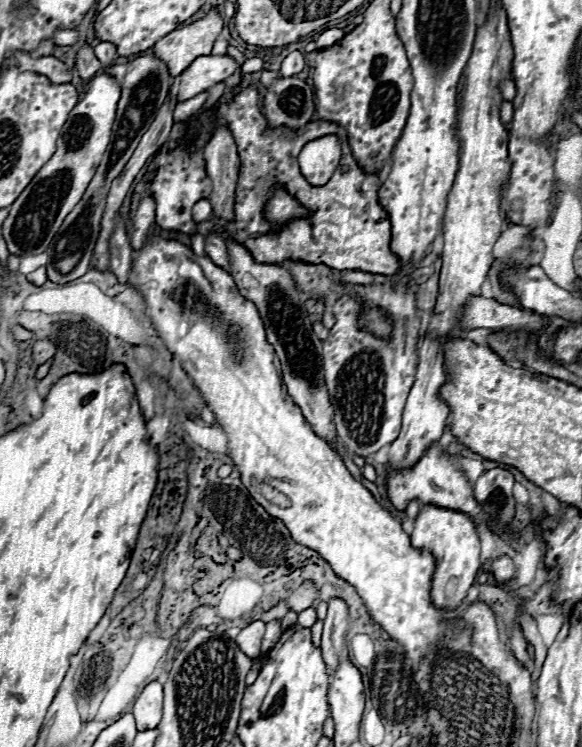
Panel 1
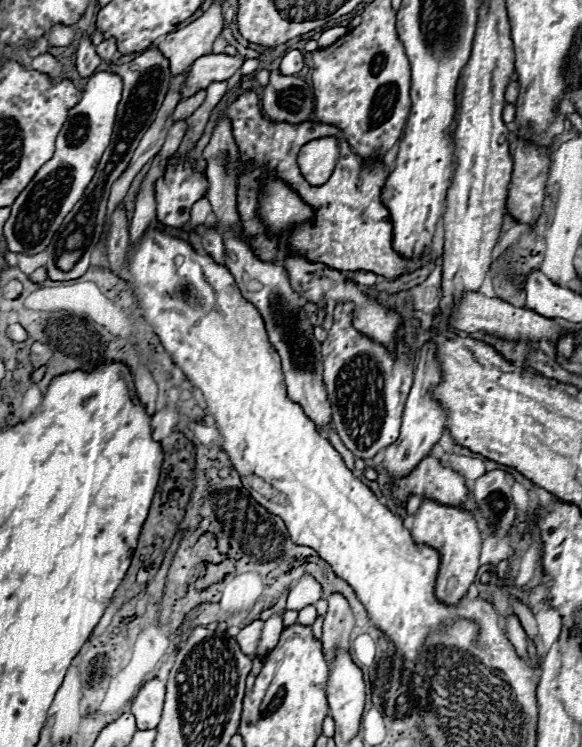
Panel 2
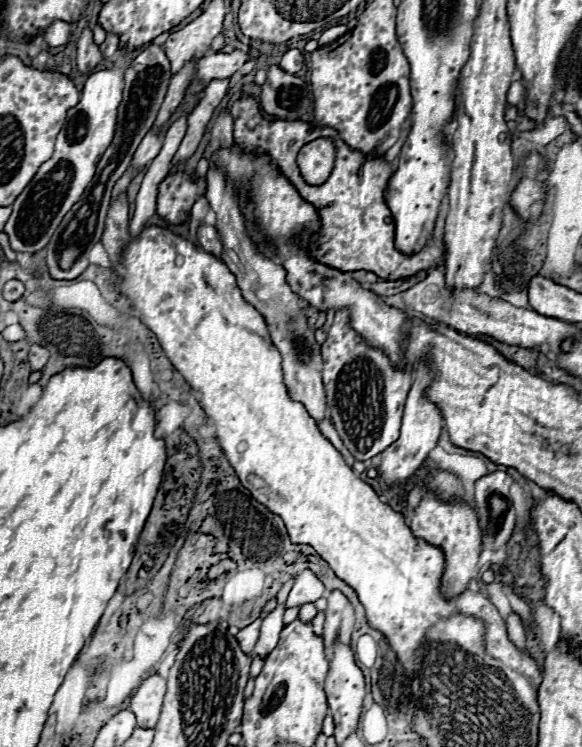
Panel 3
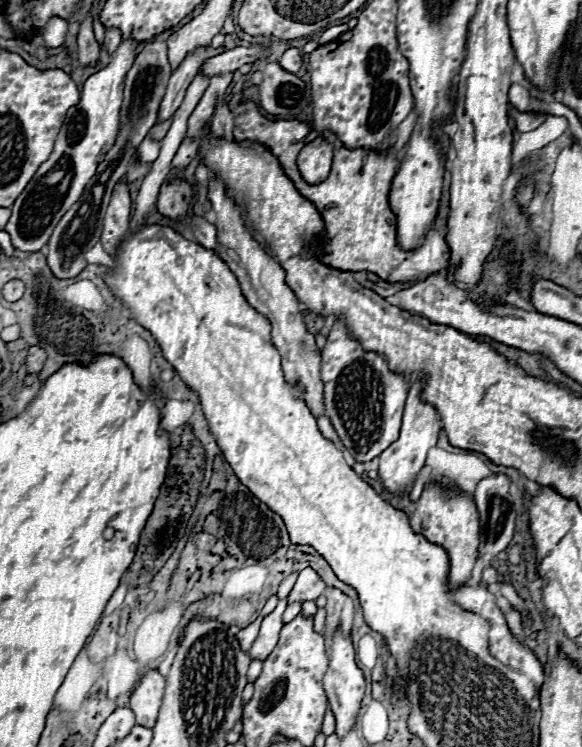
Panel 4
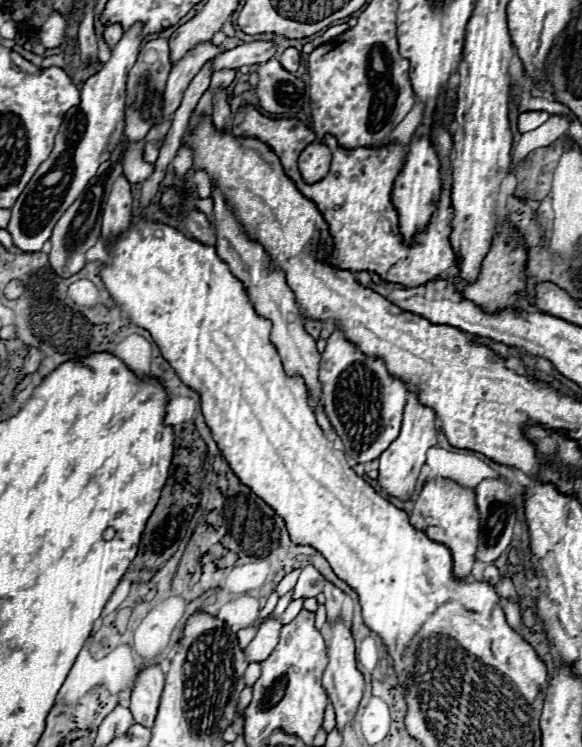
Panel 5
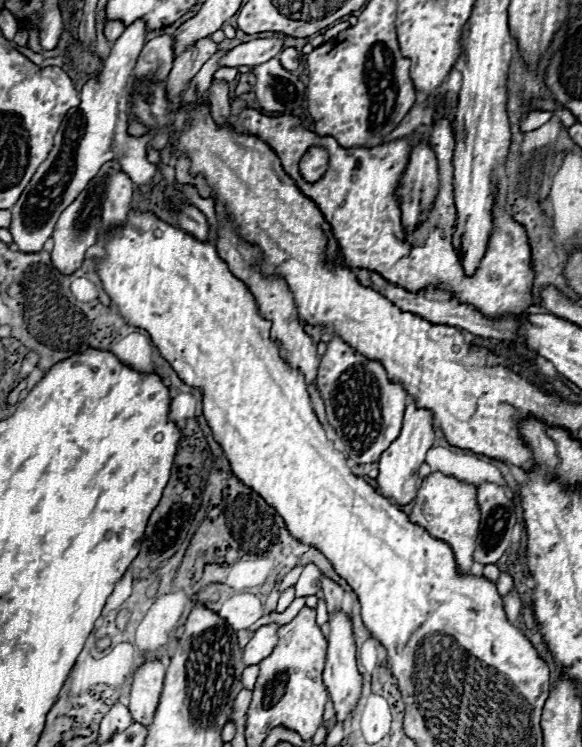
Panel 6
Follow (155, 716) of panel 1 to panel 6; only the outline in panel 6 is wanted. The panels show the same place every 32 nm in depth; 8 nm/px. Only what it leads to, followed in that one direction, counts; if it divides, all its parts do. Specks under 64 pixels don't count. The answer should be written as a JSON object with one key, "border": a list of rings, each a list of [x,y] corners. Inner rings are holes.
{"border":[[[148,660],[138,666],[130,692],[130,712],[134,722],[150,726],[164,686],[164,666],[160,660]]]}

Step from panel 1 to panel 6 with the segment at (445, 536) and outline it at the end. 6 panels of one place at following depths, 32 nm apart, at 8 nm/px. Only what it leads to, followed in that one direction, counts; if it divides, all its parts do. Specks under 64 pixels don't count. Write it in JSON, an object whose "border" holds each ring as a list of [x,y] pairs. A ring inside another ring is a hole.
{"border":[[[430,474],[424,478],[418,496],[414,500],[414,508],[410,512],[410,522],[426,528],[430,536],[446,542],[456,558],[456,570],[460,574],[470,574],[472,568],[472,554],[476,550],[476,536],[478,536],[478,522],[480,522],[480,508],[476,504],[476,486],[468,486],[460,480],[454,480],[444,474]]]}

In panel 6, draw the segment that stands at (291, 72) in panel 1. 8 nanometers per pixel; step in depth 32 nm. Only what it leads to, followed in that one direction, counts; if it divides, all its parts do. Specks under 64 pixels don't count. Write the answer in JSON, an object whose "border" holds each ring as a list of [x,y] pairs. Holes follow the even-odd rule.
{"border":[[[286,48],[286,50],[282,50],[280,54],[278,54],[278,60],[282,62],[282,66],[286,68],[286,70],[296,70],[298,68],[298,64],[300,64],[300,52],[296,50],[296,48]]]}

